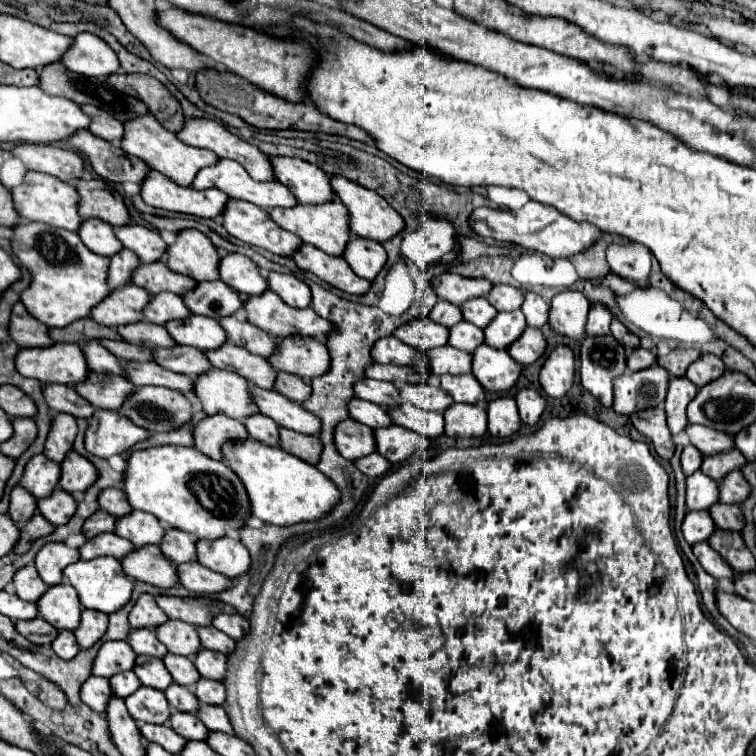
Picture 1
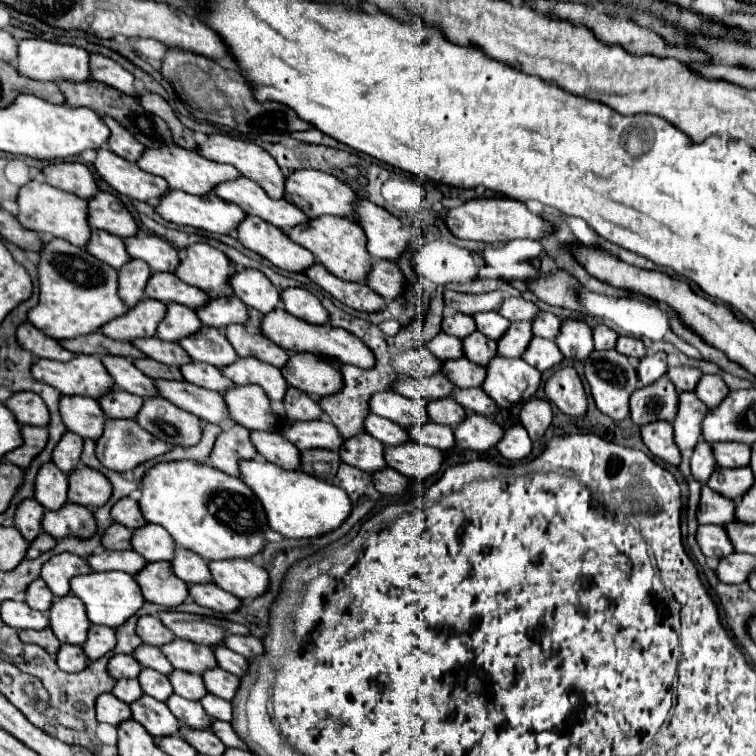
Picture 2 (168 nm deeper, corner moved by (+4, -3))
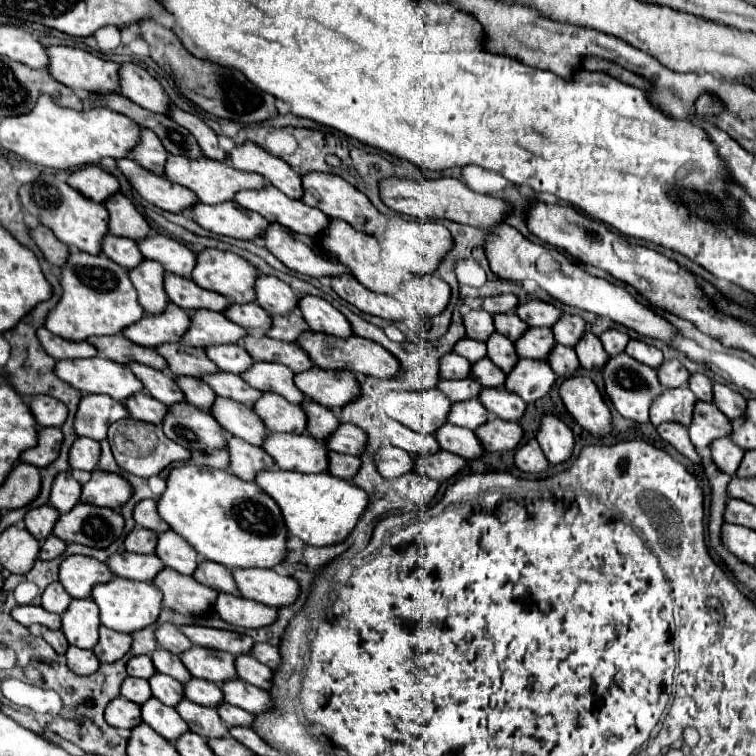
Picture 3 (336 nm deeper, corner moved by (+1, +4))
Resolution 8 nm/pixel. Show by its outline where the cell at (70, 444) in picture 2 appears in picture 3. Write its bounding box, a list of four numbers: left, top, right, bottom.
[69,437,101,471]

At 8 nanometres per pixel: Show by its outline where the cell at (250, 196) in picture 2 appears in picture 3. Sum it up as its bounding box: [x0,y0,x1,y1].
[235,185,331,237]

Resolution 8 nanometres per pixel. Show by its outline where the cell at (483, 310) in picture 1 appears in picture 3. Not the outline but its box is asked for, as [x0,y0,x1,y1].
[493,313,529,341]

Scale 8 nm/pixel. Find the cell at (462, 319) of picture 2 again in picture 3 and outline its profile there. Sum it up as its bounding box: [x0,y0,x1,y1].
[463,311,495,341]

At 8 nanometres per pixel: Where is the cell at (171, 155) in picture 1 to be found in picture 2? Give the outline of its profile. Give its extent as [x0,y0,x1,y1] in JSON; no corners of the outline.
[136,144,240,196]

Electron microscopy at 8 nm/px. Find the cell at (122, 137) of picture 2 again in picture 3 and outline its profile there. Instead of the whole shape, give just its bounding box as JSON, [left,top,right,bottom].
[131,129,169,177]

